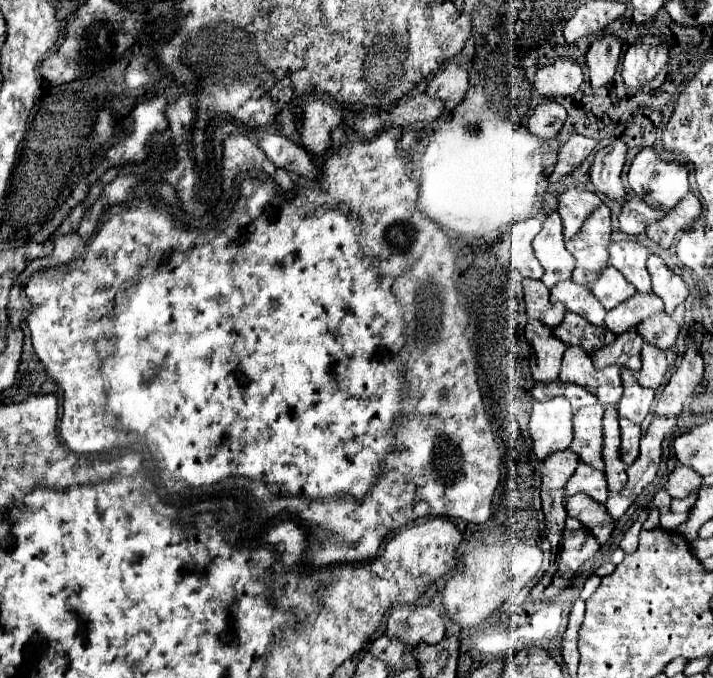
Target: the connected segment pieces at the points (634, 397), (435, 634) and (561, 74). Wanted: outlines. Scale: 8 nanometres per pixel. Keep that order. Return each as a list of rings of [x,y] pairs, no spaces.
[[[627,367],[621,369],[621,381],[623,381],[623,397],[619,401],[619,407],[617,407],[617,413],[619,417],[625,417],[637,425],[641,425],[651,409],[651,403],[653,403],[653,391],[647,389],[647,387],[641,387],[637,383],[637,377],[633,371],[629,371]]]
[[[397,605],[387,621],[387,635],[401,639],[407,647],[419,643],[439,643],[445,637],[445,619],[433,607]]]
[[[555,59],[537,71],[533,87],[543,97],[567,97],[577,93],[581,83],[583,83],[583,73],[577,61]]]

